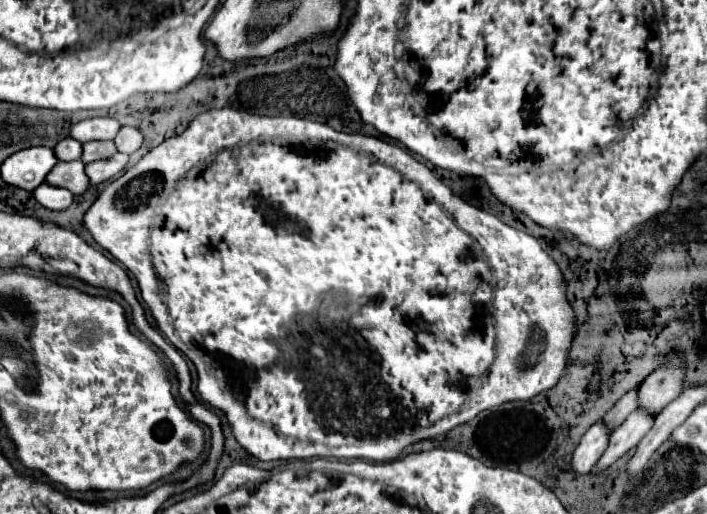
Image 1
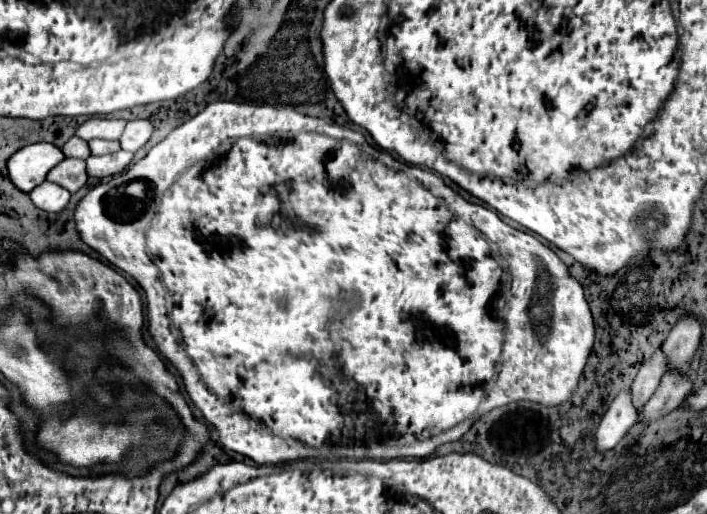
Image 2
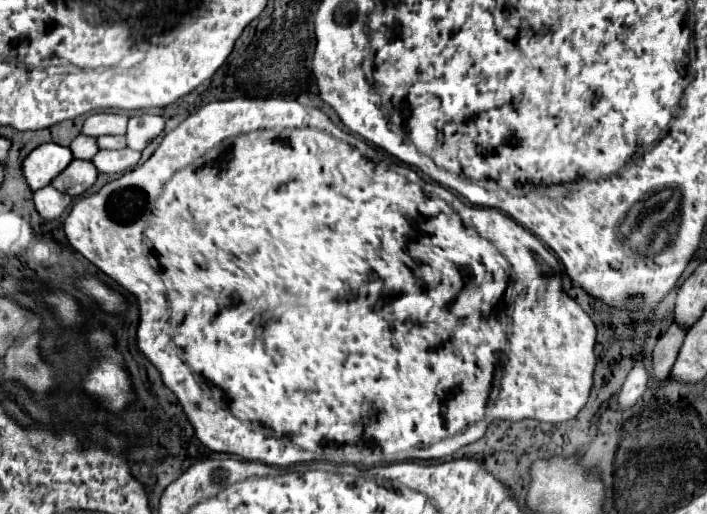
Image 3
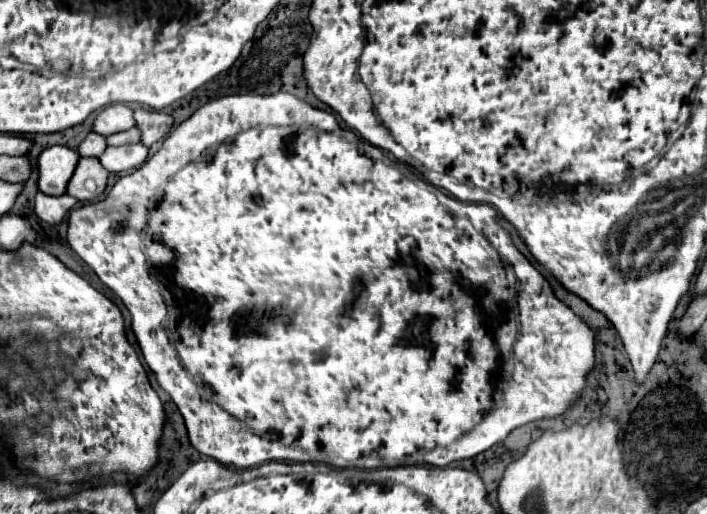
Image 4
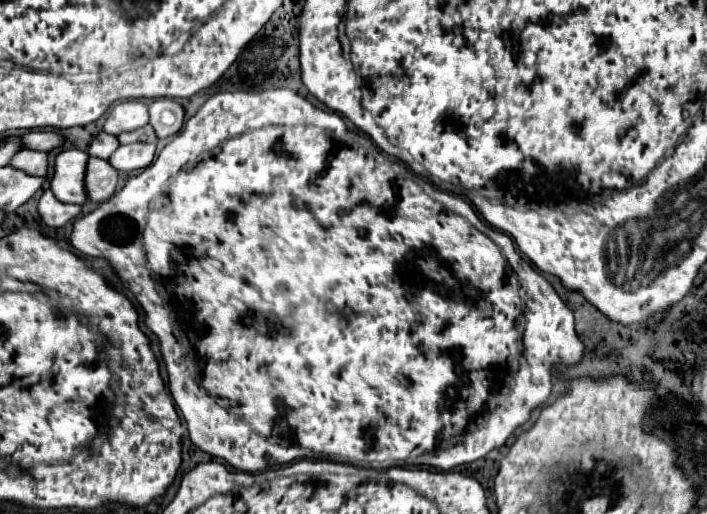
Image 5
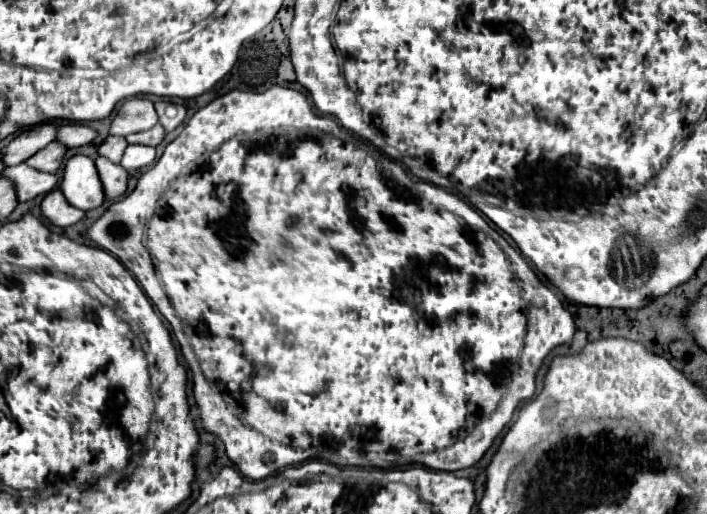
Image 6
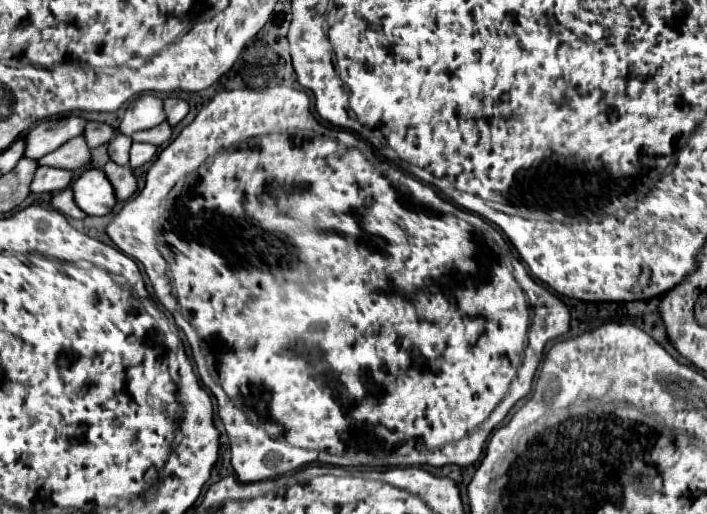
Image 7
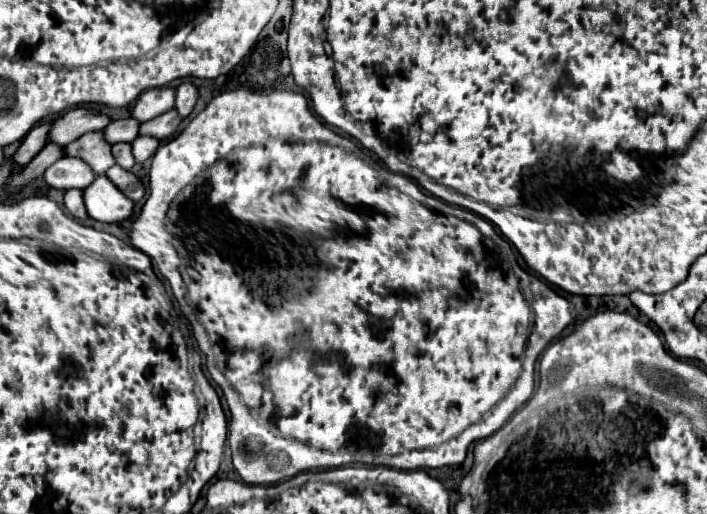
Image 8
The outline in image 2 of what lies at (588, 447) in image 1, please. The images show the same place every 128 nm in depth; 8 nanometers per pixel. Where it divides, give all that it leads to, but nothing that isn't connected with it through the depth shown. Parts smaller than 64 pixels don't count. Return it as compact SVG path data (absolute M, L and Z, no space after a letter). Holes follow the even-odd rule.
M622 390L608 406L596 430L598 450L614 448L622 440L622 436L628 432L628 428L636 422L636 418L638 418L638 410L636 406L632 406L630 390Z

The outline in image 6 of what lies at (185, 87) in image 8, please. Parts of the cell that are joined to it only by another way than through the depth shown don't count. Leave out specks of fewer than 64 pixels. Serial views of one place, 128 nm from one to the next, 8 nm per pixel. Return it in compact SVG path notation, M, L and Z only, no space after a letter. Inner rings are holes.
M160 100L154 106L156 106L156 112L160 116L160 124L164 126L166 132L172 132L186 118L186 108L182 104L176 104L170 100Z

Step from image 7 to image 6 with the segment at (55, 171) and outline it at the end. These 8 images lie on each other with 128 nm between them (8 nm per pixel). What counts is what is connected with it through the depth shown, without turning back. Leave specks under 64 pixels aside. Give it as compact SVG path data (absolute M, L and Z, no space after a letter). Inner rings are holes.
M18 164L4 170L4 176L16 184L20 202L32 200L38 194L48 194L58 186L58 176L30 168L28 164Z

